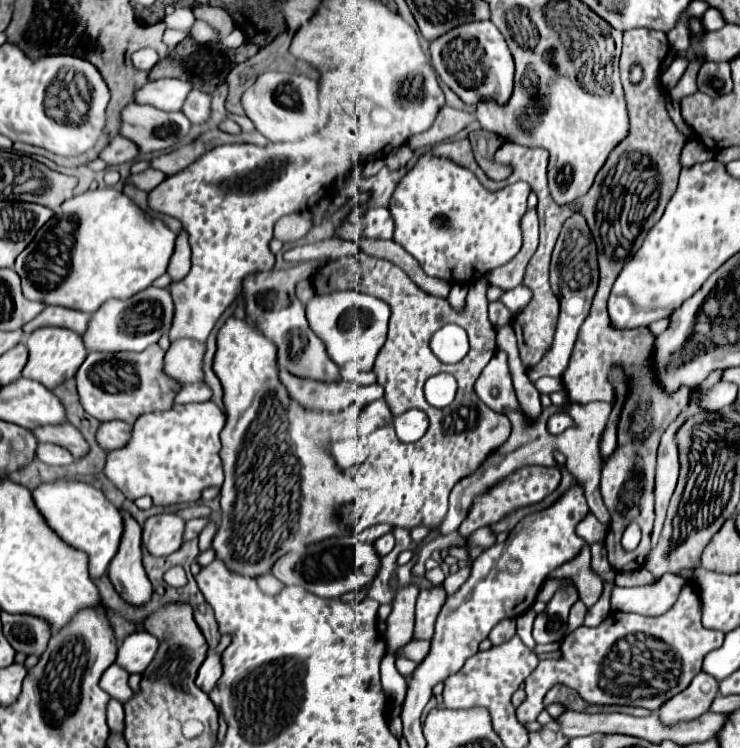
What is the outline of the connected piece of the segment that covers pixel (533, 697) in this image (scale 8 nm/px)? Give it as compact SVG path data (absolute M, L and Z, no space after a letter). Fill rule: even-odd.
M688 582L676 604L662 616L640 616L640 614L626 614L626 612L612 612L600 626L596 628L586 628L586 626L580 626L576 628L562 644L560 652L562 656L558 660L542 660L536 670L528 676L526 680L526 700L518 706L516 710L516 716L518 720L524 724L524 722L532 722L536 720L536 716L542 712L544 704L544 696L546 692L556 686L556 684L562 684L562 686L568 686L572 690L576 690L580 694L582 700L590 702L590 704L596 704L596 706L638 706L638 708L646 708L646 710L658 710L664 702L668 702L672 696L676 696L678 692L682 692L690 682L692 678L702 670L702 660L704 656L710 652L710 650L716 650L722 646L724 642L724 634L722 632L716 632L716 630L708 630L702 626L700 622L700 614L702 614L702 606L700 606L700 596L698 596L698 590L696 590L696 584L694 582ZM640 634L648 636L648 638L654 638L654 640L660 640L664 646L668 646L668 652L664 650L664 662L662 660L652 660L648 662L646 658L640 660L640 656L644 656L644 652L648 650L642 650L640 652Z

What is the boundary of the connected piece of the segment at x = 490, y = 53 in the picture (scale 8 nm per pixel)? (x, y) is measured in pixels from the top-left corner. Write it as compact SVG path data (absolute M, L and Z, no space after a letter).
M470 22L466 26L456 26L436 38L430 44L430 60L442 82L458 94L466 104L478 104L480 100L494 100L506 104L514 88L514 60L500 34L500 30L490 22Z

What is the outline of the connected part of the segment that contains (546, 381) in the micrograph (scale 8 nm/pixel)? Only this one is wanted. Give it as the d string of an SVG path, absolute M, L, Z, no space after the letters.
M540 378L534 382L534 386L542 392L542 394L552 394L552 392L560 392L562 390L562 380L560 378Z

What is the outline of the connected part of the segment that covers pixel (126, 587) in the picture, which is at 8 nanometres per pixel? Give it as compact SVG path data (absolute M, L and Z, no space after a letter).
M122 510L124 516L124 534L118 548L118 554L114 554L114 562L108 566L108 576L118 590L118 594L130 602L130 604L144 604L150 600L152 586L142 566L142 544L140 544L140 524Z

